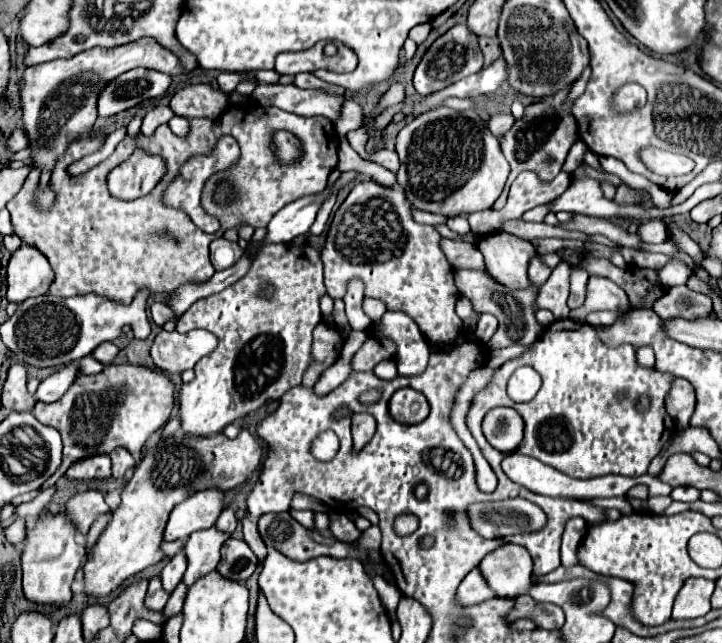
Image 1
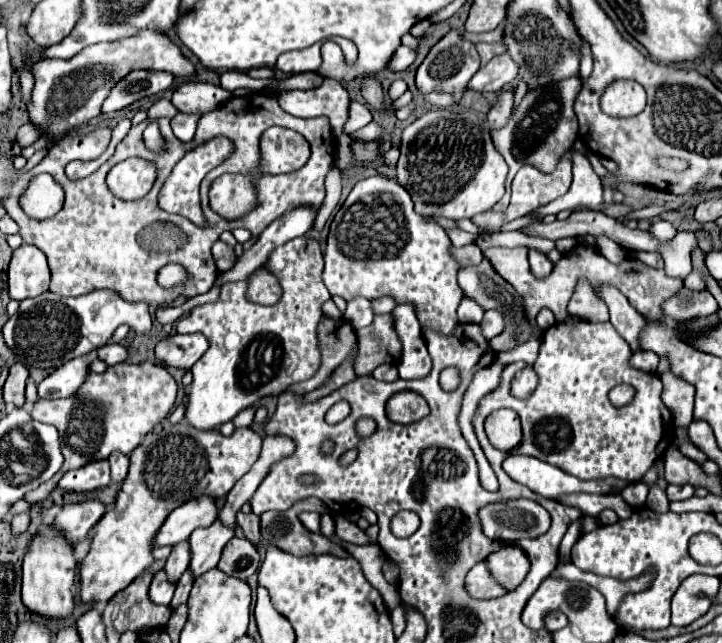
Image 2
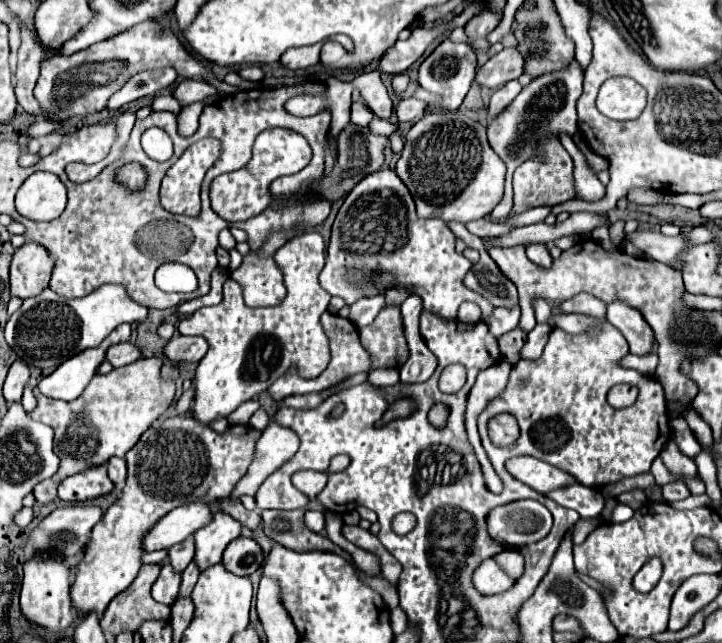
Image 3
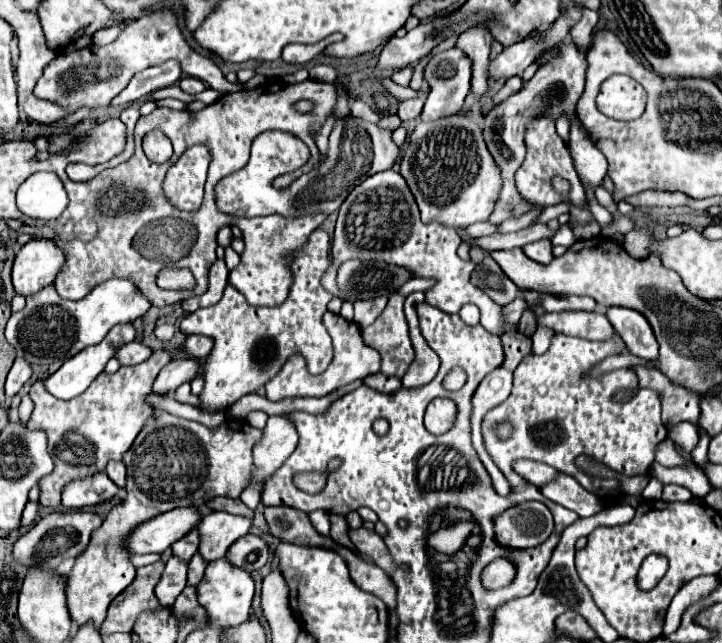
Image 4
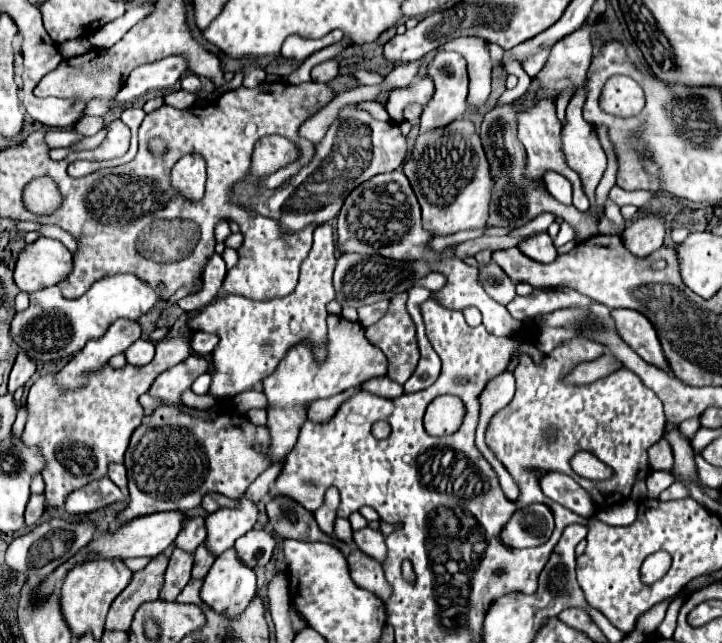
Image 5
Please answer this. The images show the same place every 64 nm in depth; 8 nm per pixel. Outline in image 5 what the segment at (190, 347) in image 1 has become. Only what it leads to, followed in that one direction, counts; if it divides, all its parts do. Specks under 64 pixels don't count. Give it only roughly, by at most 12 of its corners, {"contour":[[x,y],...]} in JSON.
{"contour":[[194,332],[192,350],[208,356],[218,344],[216,334]]}

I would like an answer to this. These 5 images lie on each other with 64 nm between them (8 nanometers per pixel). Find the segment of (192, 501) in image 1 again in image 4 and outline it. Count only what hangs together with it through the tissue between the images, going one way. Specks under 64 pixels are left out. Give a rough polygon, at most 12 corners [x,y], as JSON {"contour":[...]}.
{"contour":[[174,508],[130,536],[134,554],[164,552],[202,520],[198,508]]}

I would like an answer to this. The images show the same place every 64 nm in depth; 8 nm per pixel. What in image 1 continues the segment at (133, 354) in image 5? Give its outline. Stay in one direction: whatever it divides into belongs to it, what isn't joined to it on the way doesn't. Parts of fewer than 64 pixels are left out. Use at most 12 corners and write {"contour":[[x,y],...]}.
{"contour":[[100,344],[92,352],[102,364],[110,364],[118,356],[118,348],[112,344]]}

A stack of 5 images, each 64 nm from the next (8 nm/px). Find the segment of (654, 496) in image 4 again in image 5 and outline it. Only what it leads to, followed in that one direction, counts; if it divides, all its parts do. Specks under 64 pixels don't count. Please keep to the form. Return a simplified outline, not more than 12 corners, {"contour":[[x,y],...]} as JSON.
{"contour":[[652,472],[646,478],[648,498],[658,498],[674,478],[670,472]]}

